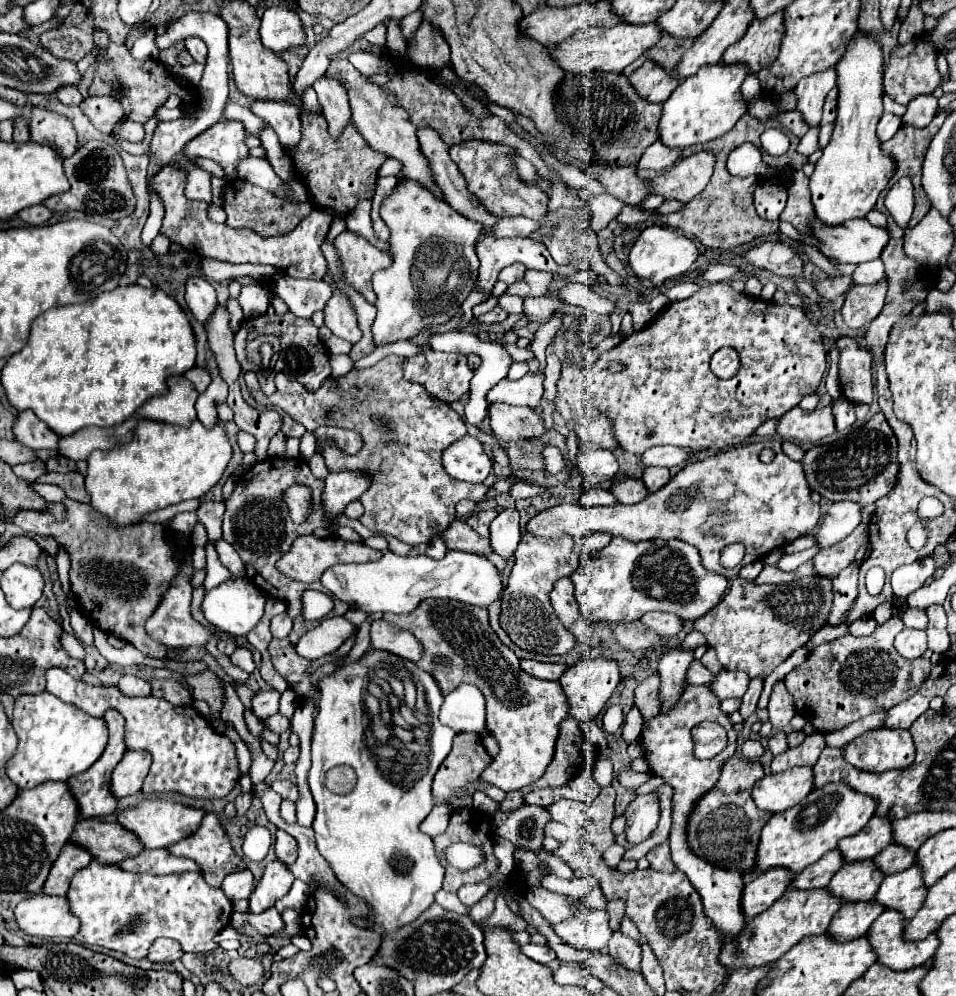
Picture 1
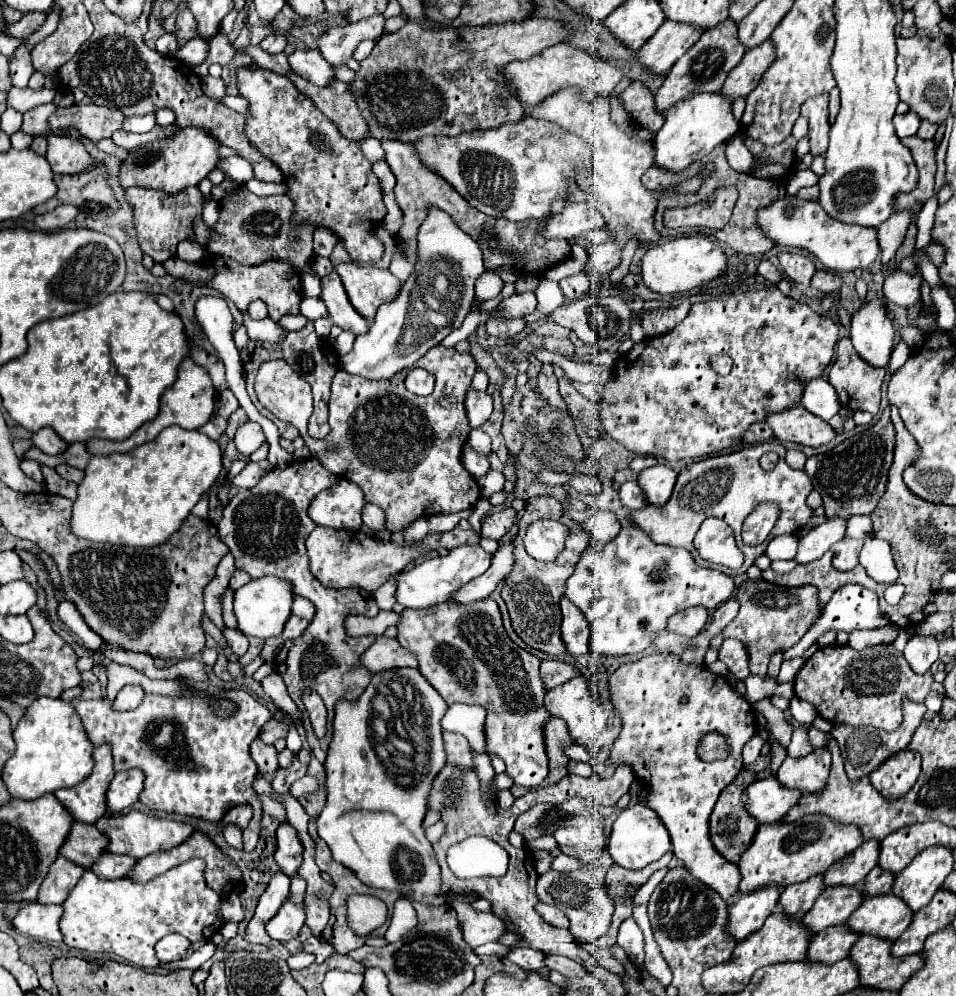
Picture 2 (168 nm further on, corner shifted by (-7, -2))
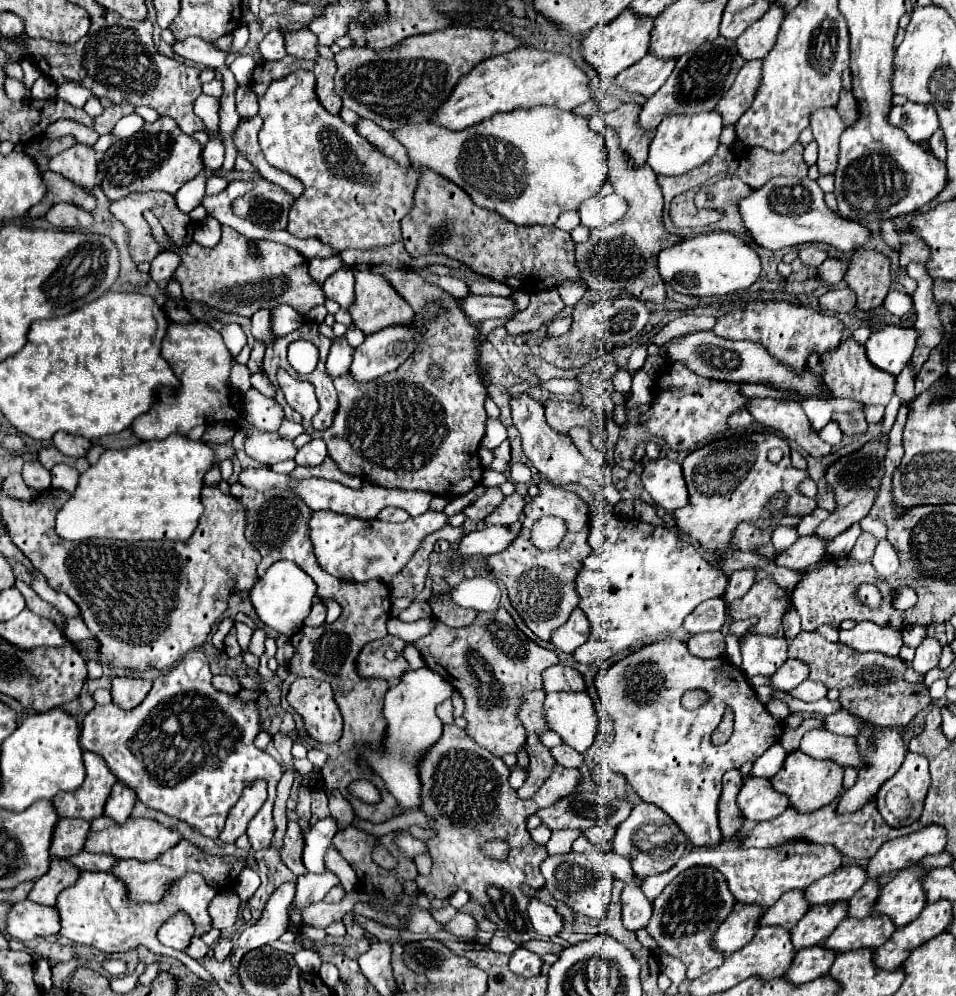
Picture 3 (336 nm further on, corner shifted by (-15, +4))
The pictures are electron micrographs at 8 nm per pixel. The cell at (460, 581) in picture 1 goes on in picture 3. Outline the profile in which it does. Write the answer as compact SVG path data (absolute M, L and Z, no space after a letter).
M488 525L484 529L476 529L460 541L460 557L468 559L468 557L494 555L494 553L510 547L510 543L516 537L518 537L518 533L506 525Z

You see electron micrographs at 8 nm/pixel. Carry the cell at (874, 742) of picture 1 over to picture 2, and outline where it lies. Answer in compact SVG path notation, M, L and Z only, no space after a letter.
M906 749L892 755L872 771L870 781L872 785L888 799L902 797L918 779L920 775L920 753Z

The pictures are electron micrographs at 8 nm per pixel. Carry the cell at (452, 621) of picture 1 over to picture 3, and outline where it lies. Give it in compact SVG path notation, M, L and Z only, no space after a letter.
M502 607L496 613L480 613L476 621L464 629L452 629L438 621L432 633L414 641L414 645L422 653L422 659L426 661L426 665L432 671L440 673L440 677L444 677L462 695L464 719L468 723L464 731L468 733L468 737L472 737L478 745L482 745L496 757L502 757L506 753L518 753L518 749L526 743L526 729L516 719L516 709L520 707L524 693L542 689L542 671L558 663L556 653L528 639Z

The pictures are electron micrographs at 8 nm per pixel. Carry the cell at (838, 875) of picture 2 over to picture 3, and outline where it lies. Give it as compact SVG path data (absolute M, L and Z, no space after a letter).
M848 865L838 869L836 875L828 875L812 883L804 891L804 897L810 907L826 905L834 901L848 901L864 883L866 883L866 871L862 867Z

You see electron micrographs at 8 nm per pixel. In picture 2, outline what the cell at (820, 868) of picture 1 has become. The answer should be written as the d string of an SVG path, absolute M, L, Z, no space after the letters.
M820 875L816 879L808 879L808 883L796 883L796 887L784 887L780 895L780 907L784 913L792 917L802 917L824 891L824 883L820 883Z

